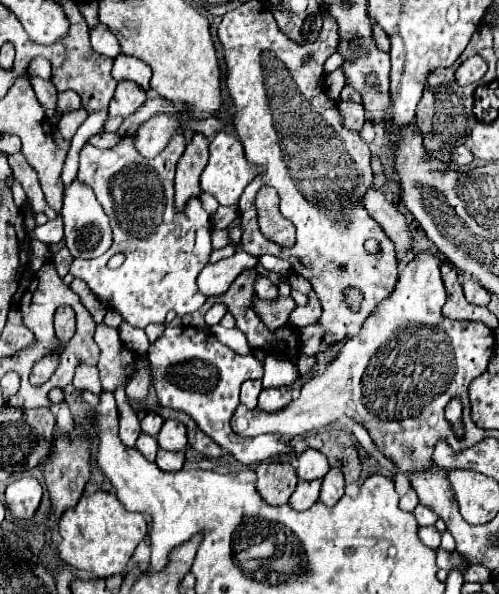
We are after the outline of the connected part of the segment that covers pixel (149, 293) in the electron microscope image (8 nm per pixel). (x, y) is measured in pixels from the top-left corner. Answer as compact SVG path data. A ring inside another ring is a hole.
M177 129L175 137L155 159L137 153L135 137L123 137L121 143L105 151L89 143L81 149L77 177L93 187L111 219L113 245L97 259L73 259L69 273L85 281L99 299L139 329L145 329L149 323L163 323L167 311L175 311L179 317L193 313L207 299L195 279L213 251L211 217L199 197L193 197L183 211L173 205L175 165L185 145L183 131ZM115 253L123 253L127 259L119 269L109 269L107 261Z

